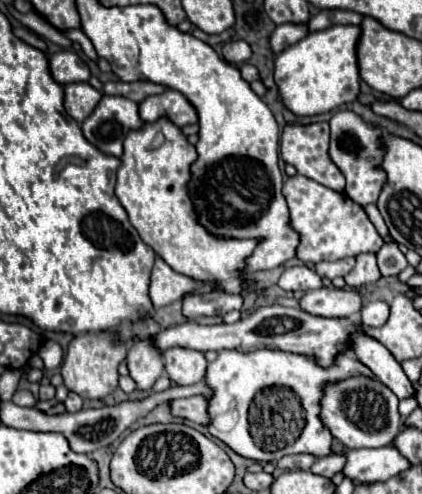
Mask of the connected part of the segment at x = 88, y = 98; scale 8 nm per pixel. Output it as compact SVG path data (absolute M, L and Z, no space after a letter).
M87 82L65 84L65 112L79 124L93 112L99 98L101 98L101 92L97 92Z

